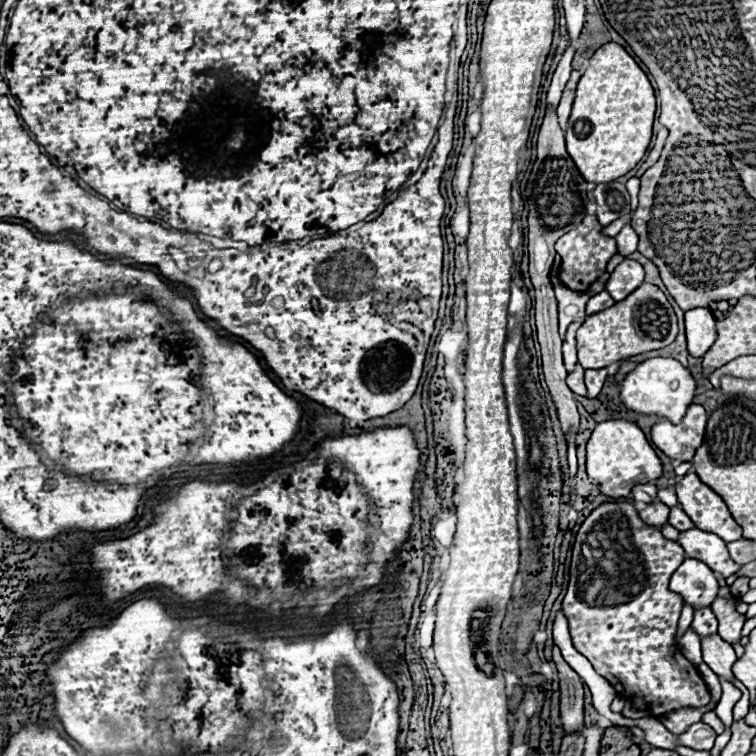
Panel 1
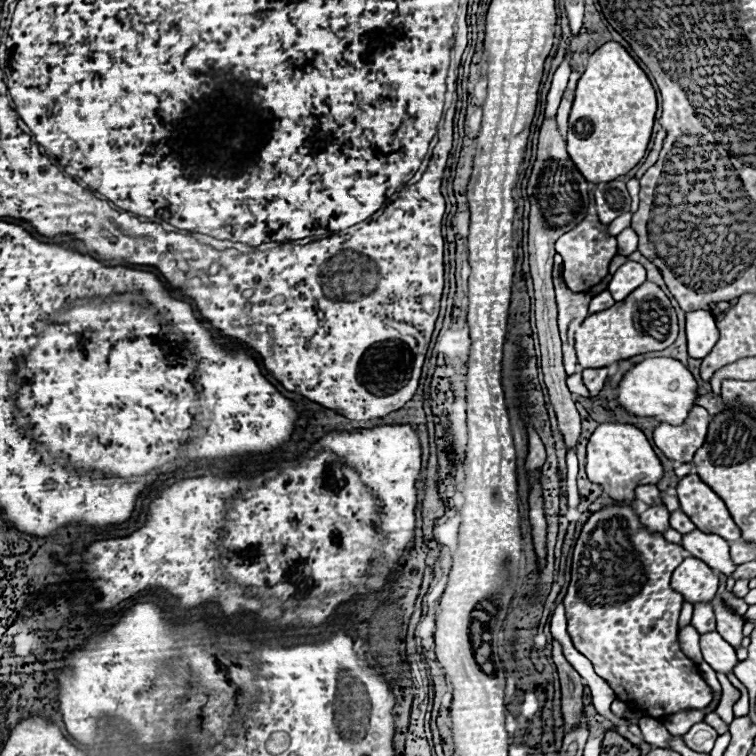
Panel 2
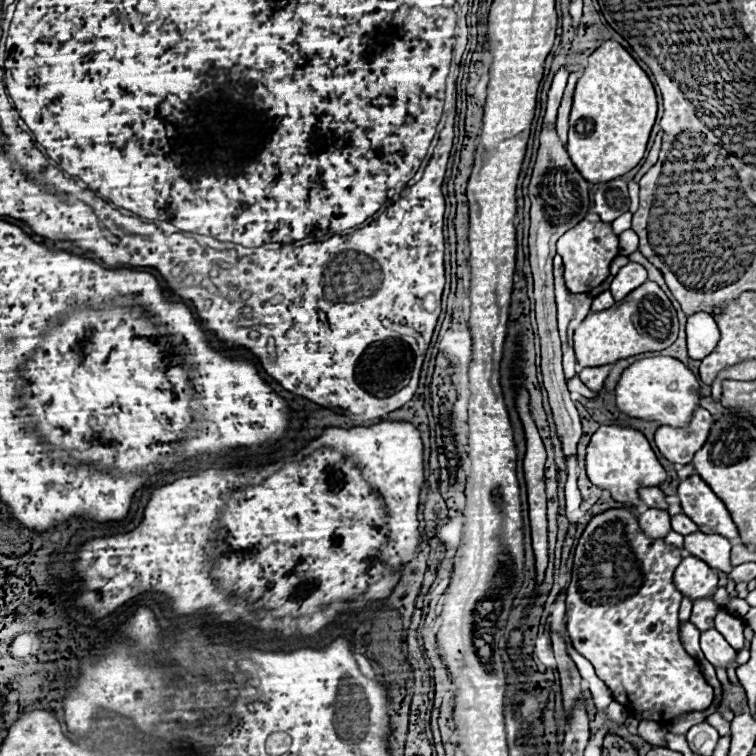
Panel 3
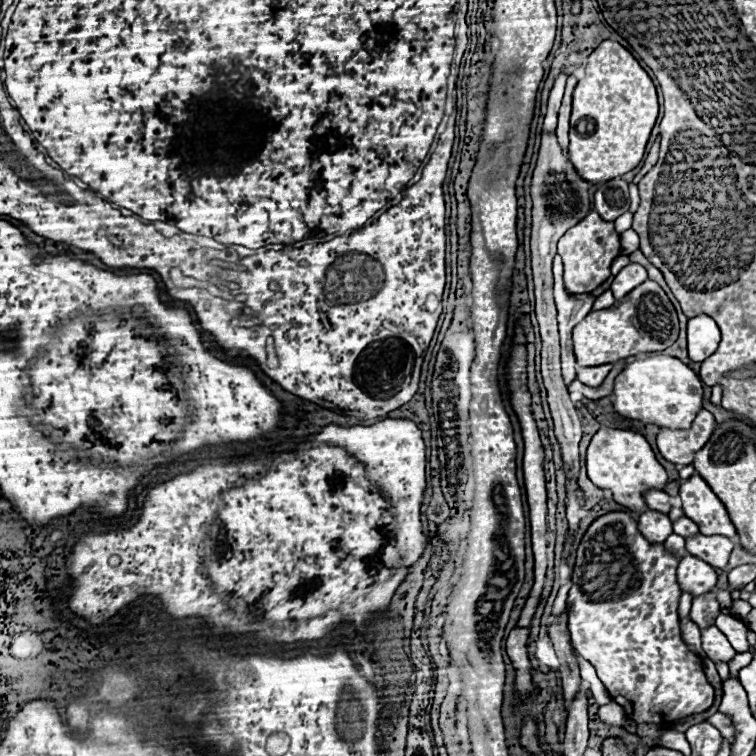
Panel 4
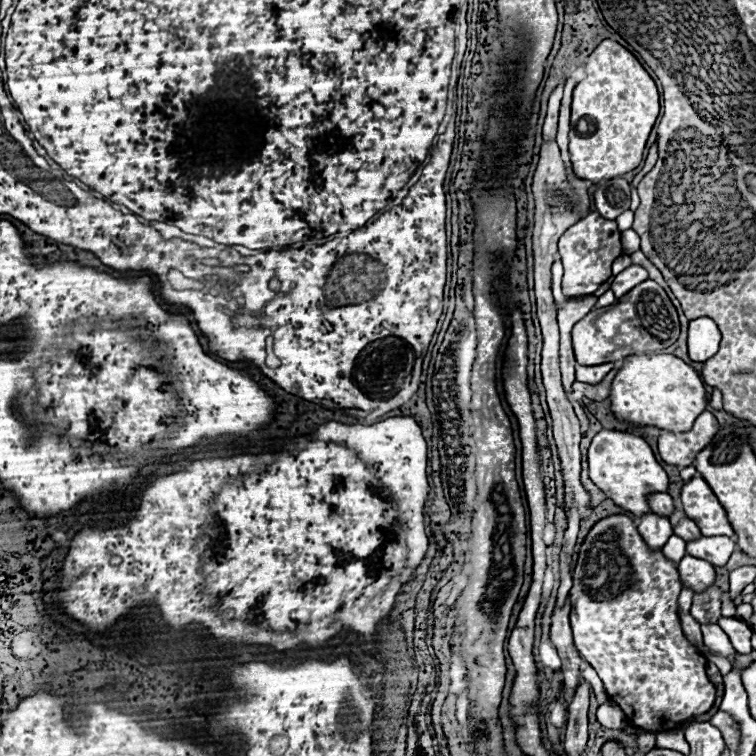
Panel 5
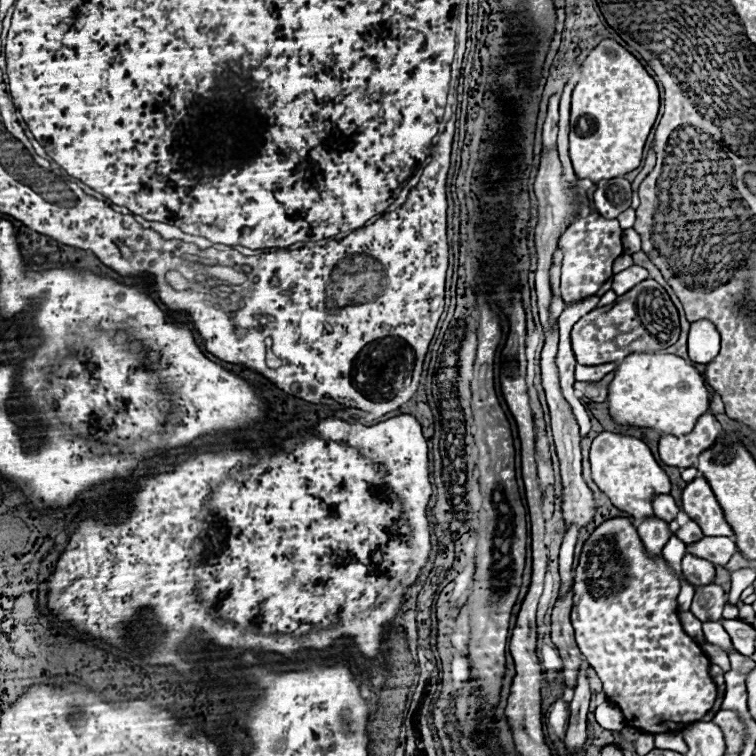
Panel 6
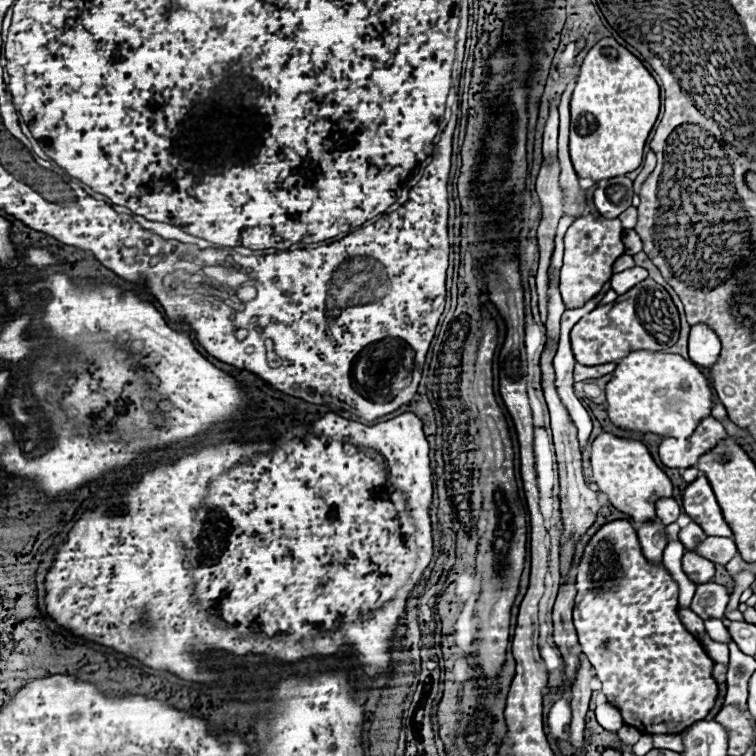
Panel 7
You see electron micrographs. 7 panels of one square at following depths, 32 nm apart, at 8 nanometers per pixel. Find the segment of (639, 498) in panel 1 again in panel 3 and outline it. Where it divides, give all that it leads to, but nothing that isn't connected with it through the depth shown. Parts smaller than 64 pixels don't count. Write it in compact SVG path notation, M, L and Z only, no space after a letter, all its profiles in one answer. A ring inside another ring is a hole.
M640 488L638 490L638 496L650 508L666 508L664 492L660 488Z

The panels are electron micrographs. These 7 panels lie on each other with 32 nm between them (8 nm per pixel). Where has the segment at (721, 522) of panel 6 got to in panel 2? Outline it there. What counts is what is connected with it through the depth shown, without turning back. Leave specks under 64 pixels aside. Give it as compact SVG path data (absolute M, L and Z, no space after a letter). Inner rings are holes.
M692 472L684 476L678 482L676 490L682 512L694 520L698 530L714 532L728 542L740 538L740 528L734 524L726 504L716 496L716 492L712 492L712 488L702 484L698 474Z

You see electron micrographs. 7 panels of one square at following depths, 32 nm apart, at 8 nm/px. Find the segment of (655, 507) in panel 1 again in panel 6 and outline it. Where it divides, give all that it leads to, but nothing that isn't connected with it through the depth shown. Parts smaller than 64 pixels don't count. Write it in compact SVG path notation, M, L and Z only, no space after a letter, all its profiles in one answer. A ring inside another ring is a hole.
M648 516L640 522L638 526L638 534L646 546L646 550L656 556L662 552L664 544L668 542L668 538L672 536L670 528L668 528L668 522L666 520L658 520L656 516Z

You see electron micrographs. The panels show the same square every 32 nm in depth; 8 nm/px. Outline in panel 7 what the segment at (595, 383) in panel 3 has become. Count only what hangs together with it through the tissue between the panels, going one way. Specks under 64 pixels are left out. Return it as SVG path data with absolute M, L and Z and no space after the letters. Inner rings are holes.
M608 362L608 364L600 364L600 366L582 366L582 364L576 364L576 370L574 370L574 380L576 382L582 382L582 380L598 380L610 372L614 372L616 364L614 362Z

